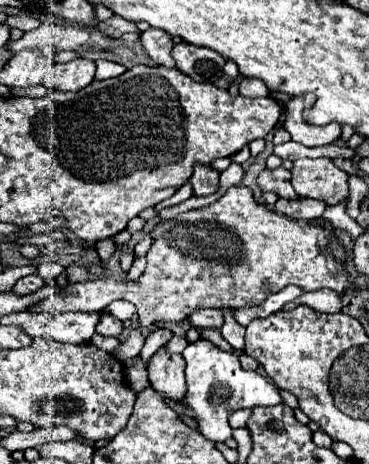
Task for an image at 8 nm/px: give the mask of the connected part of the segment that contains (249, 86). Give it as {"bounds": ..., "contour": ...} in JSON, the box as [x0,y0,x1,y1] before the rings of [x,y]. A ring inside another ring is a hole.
{"bounds":[240,78,270,98],"contour":[[[244,78],[240,82],[240,94],[246,98],[262,98],[262,96],[270,96],[270,90],[266,90],[266,84],[262,80]]]}

